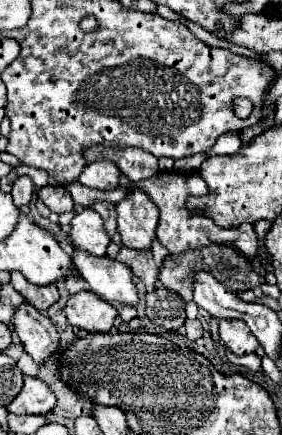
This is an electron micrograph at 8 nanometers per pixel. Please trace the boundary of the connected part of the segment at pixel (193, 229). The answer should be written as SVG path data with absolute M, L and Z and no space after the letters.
M158 172L150 180L142 180L142 182L132 184L132 186L146 192L146 196L150 200L154 200L154 204L158 206L160 222L158 222L158 228L156 228L156 236L168 248L168 252L184 252L184 250L200 248L200 246L206 246L206 244L234 244L238 250L242 250L242 254L248 260L254 260L256 250L258 250L258 238L256 238L252 226L240 226L240 228L234 228L234 230L224 230L224 228L218 228L204 214L198 216L198 214L190 214L186 210L186 198L188 196L204 196L208 192L206 182L198 174Z

